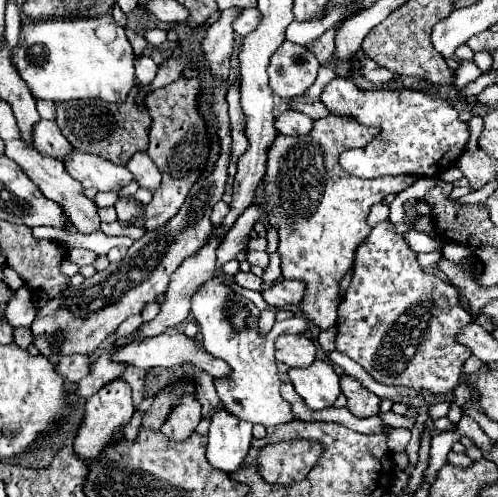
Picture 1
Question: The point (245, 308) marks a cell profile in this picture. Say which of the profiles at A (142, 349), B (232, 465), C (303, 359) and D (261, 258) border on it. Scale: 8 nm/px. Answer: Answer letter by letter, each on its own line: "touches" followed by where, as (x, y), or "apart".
A: touches (224, 361)
B: touches (236, 416)
C: touches (278, 337)
D: apart

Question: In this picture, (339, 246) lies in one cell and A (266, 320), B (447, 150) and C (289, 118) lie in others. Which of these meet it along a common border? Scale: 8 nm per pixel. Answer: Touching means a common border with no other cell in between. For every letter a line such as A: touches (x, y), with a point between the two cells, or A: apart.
A: apart
B: touches (362, 146)
C: touches (298, 136)

